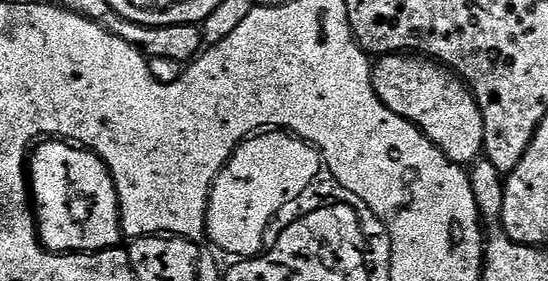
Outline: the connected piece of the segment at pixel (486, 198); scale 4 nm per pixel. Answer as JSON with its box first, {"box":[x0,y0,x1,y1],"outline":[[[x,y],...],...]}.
{"box":[372,54,505,217],"outline":[[[390,54],[372,65],[375,94],[392,112],[415,125],[451,163],[469,166],[469,181],[482,213],[500,217],[505,185],[503,173],[482,158],[485,146],[483,118],[469,85],[450,69],[420,54]]]}

